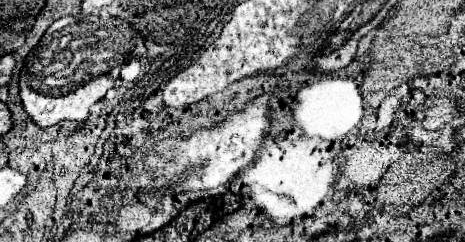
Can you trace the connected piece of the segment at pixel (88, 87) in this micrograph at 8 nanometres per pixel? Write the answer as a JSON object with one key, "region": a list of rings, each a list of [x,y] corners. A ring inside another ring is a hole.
{"region":[[[118,74],[110,76],[96,76],[84,86],[76,88],[74,92],[68,92],[66,96],[52,98],[52,102],[28,102],[30,104],[30,118],[40,126],[40,128],[50,128],[56,126],[64,120],[74,120],[74,122],[86,122],[90,116],[90,106],[96,104],[96,96],[102,98],[106,92],[114,86],[118,80]]]}

